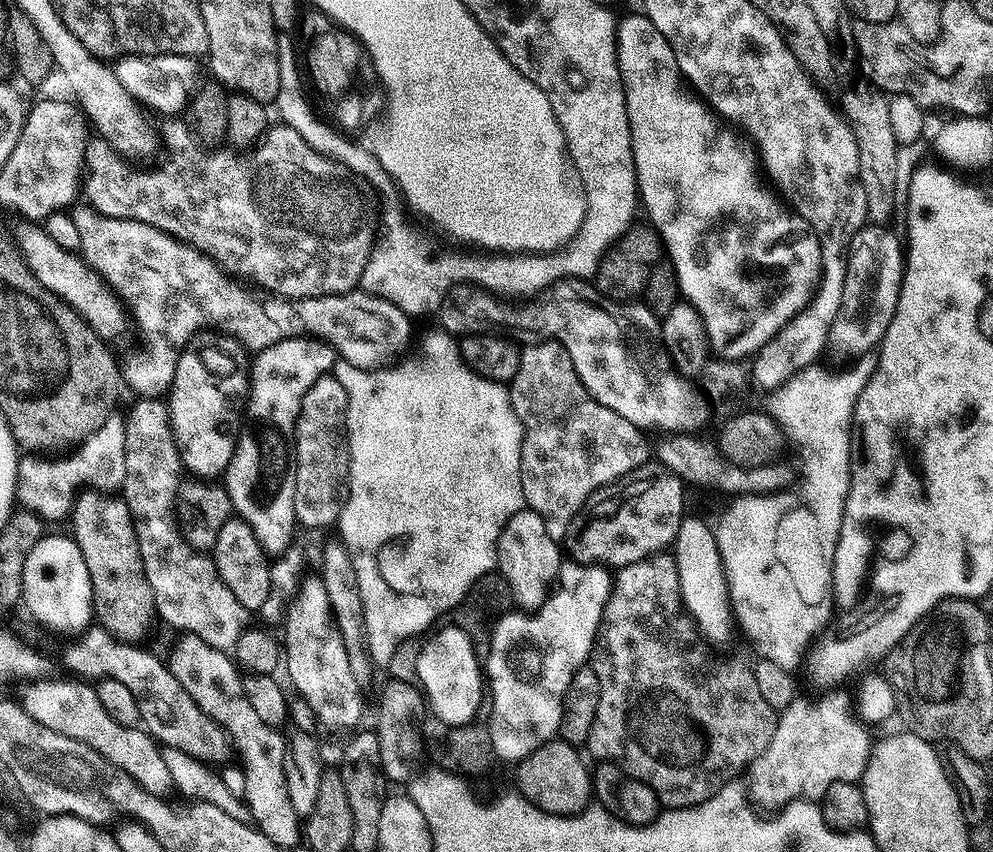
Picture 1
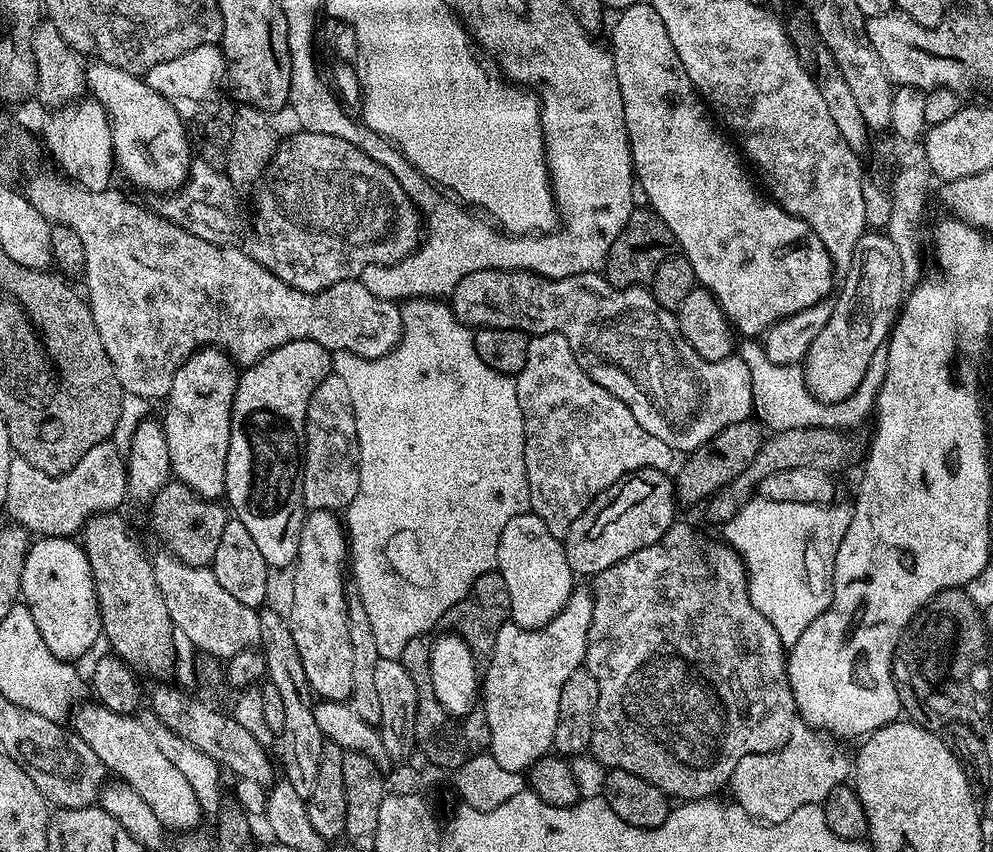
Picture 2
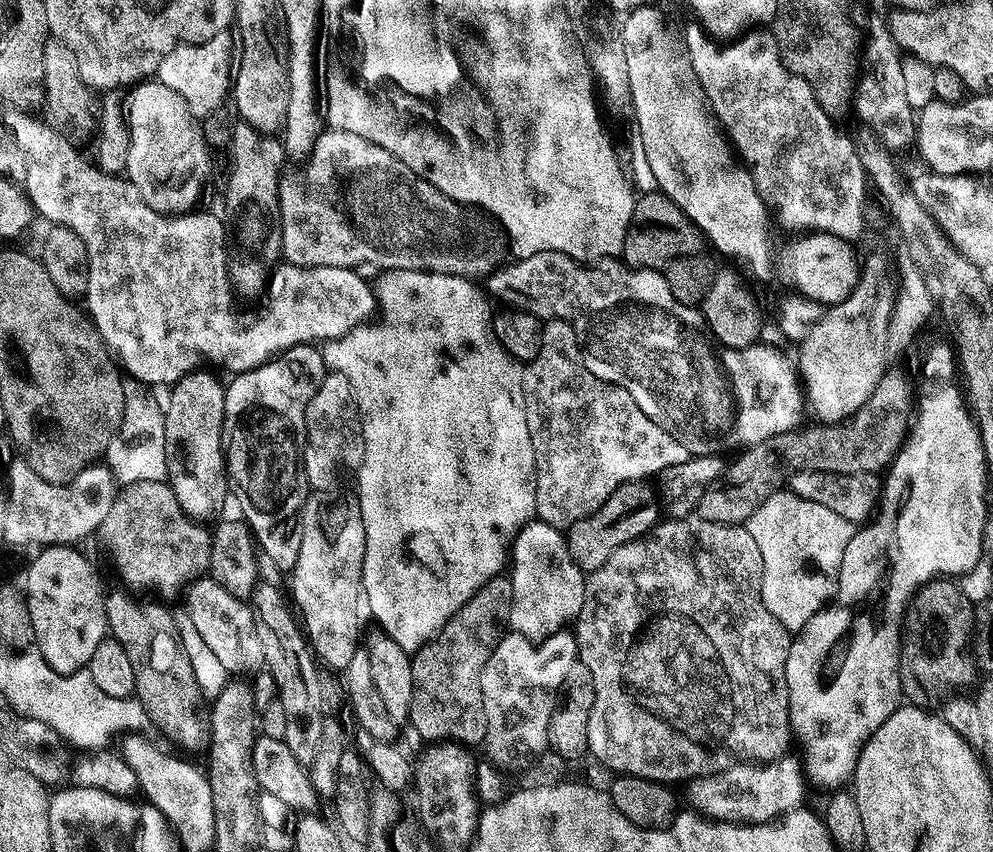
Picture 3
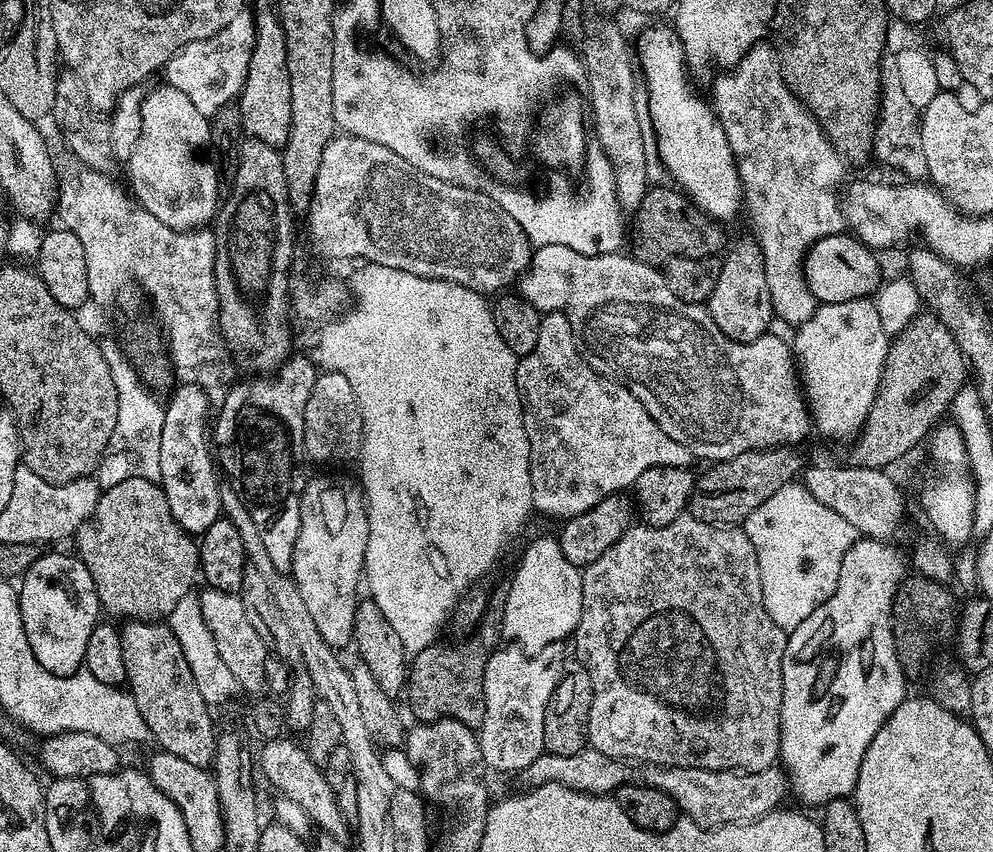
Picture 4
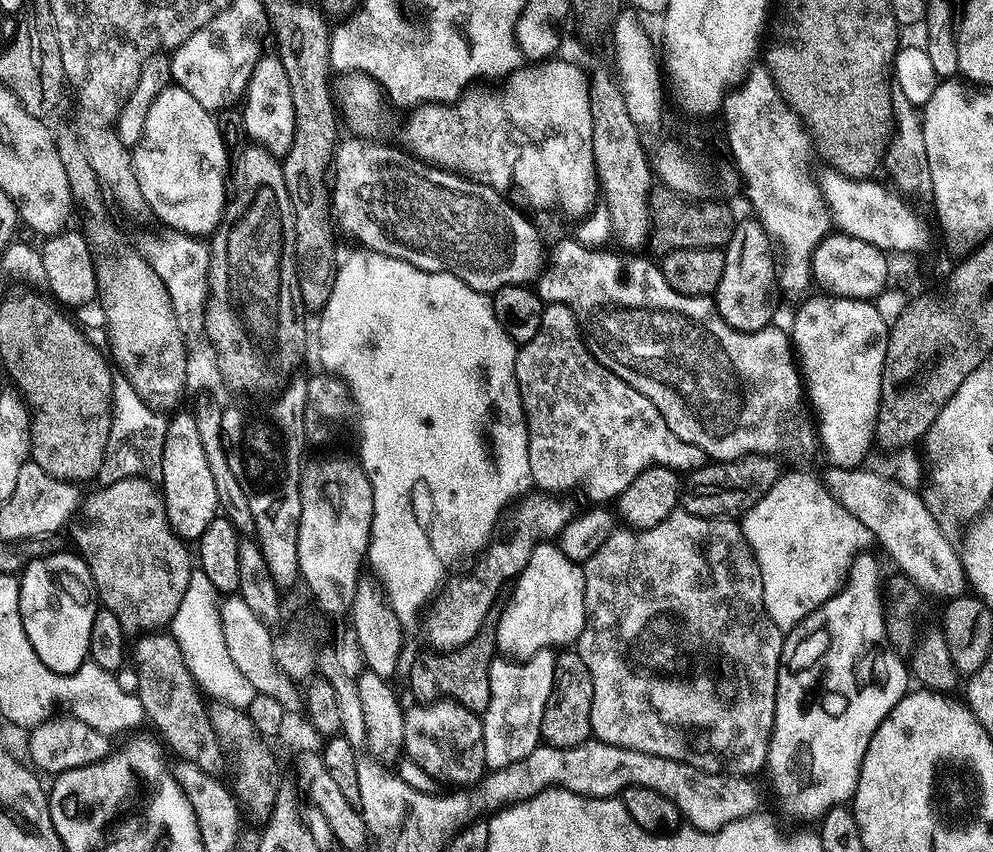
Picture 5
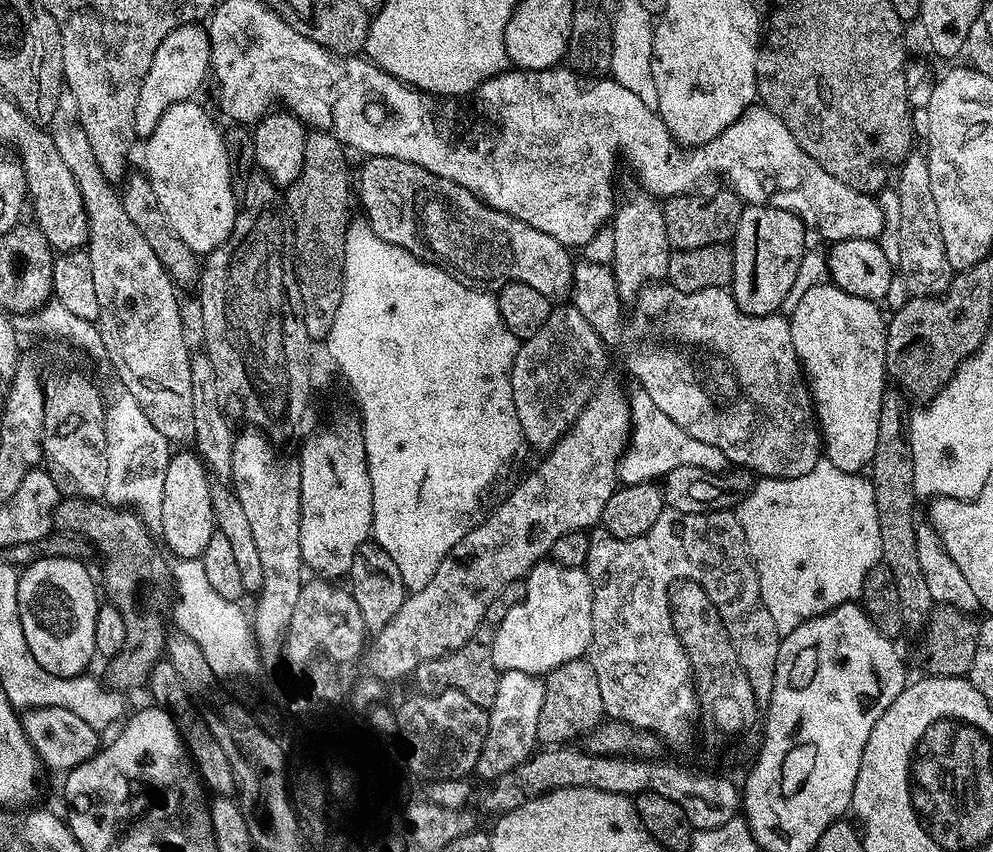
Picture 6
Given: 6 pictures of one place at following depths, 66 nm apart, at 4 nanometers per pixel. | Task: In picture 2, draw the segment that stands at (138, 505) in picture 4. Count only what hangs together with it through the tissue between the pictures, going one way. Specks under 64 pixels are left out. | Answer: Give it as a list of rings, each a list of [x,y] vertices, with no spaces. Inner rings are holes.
[[[172,478],[157,487],[150,507],[152,528],[169,553],[190,567],[206,568],[211,565],[214,550],[218,550],[218,538],[222,538],[222,530],[226,530],[226,522],[230,519],[229,509],[223,503],[201,500],[198,493],[191,492],[185,484]]]

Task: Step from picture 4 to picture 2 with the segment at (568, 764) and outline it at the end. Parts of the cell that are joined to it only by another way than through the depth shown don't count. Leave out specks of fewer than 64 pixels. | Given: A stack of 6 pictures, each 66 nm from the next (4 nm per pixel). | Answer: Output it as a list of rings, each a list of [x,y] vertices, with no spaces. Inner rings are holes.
[[[793,724],[790,738],[778,750],[750,754],[734,766],[731,799],[747,816],[769,824],[781,824],[794,810],[807,804],[823,805],[826,794],[850,776],[850,756],[840,744],[843,743],[811,724]]]

